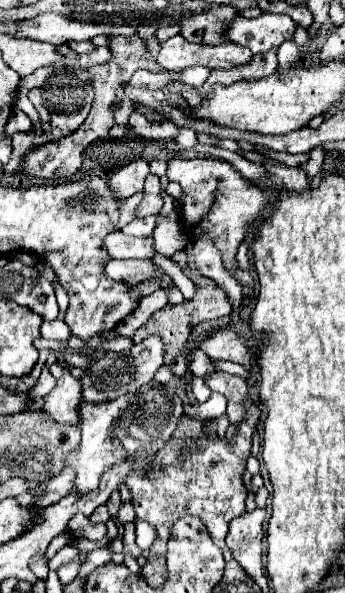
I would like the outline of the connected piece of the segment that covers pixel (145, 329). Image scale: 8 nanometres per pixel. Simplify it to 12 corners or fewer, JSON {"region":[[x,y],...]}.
{"region":[[193,272],[193,300],[163,306],[137,330],[163,340],[165,366],[183,378],[193,326],[231,314],[227,294]]}

